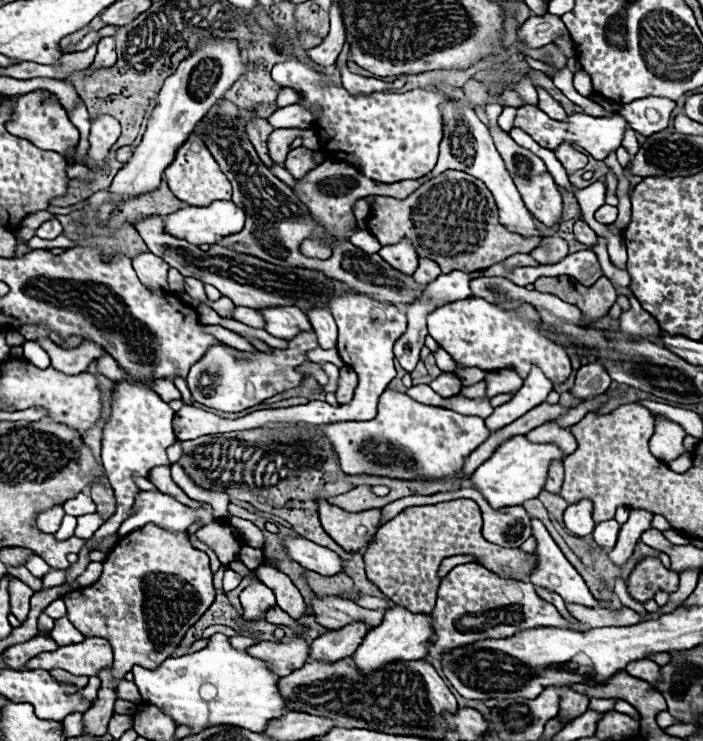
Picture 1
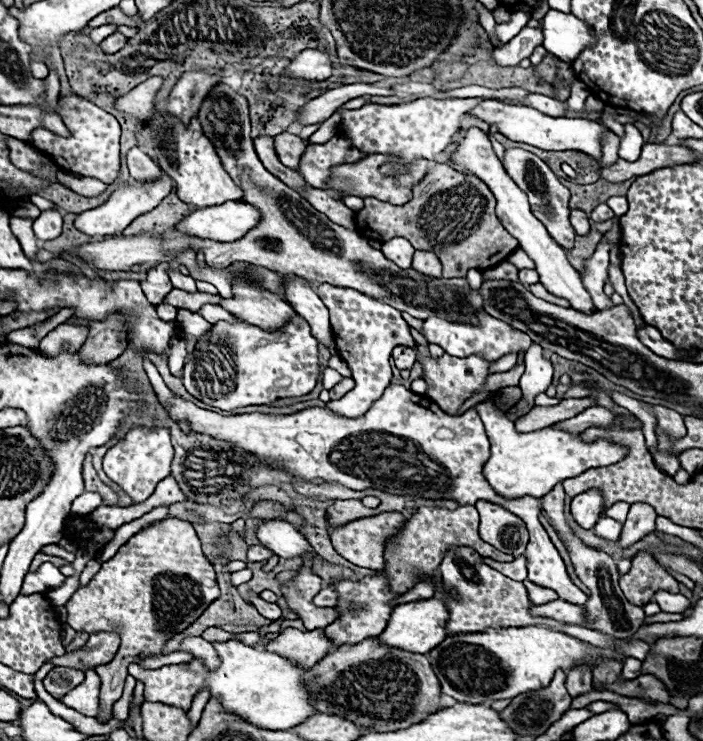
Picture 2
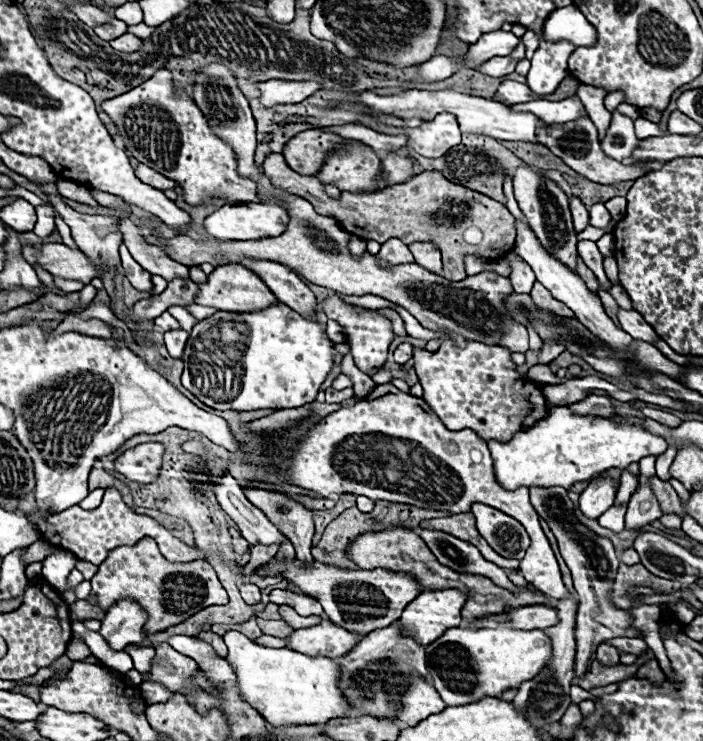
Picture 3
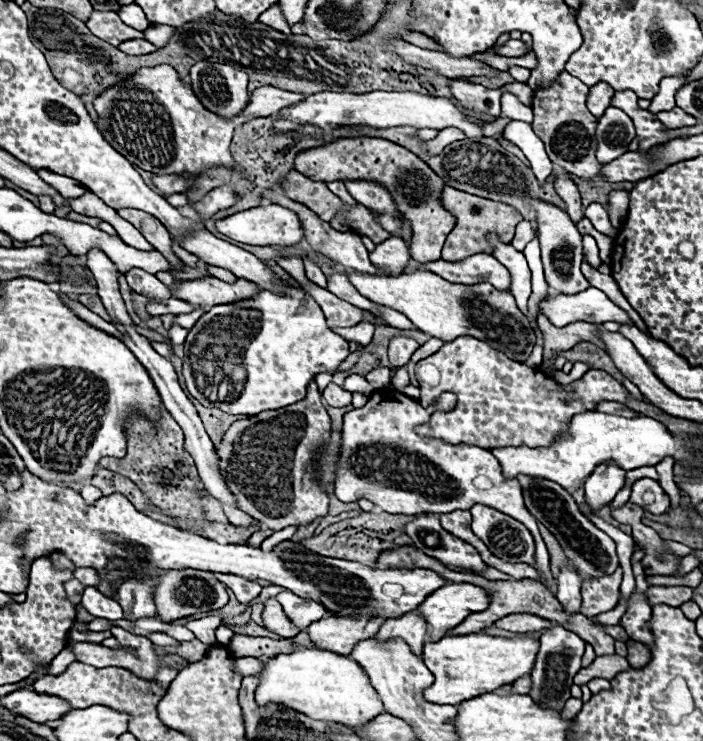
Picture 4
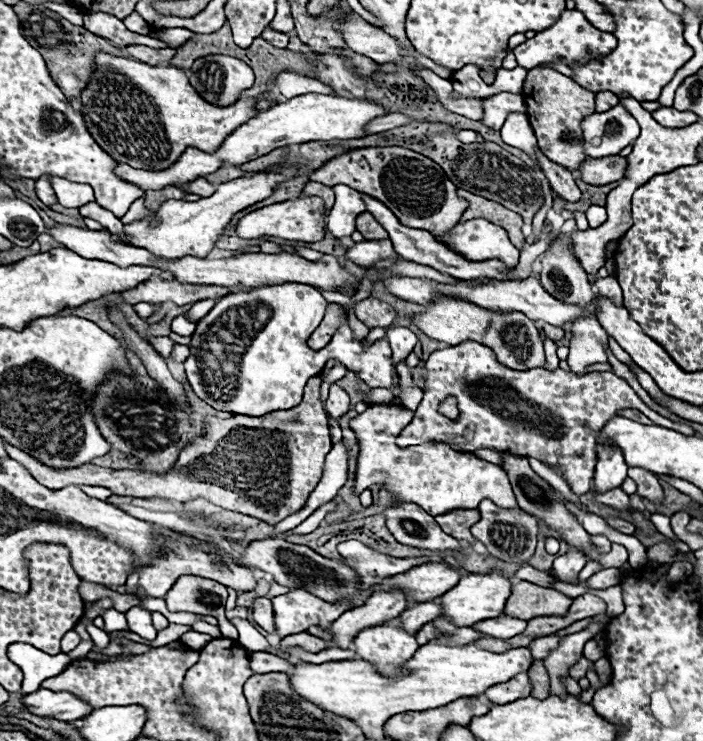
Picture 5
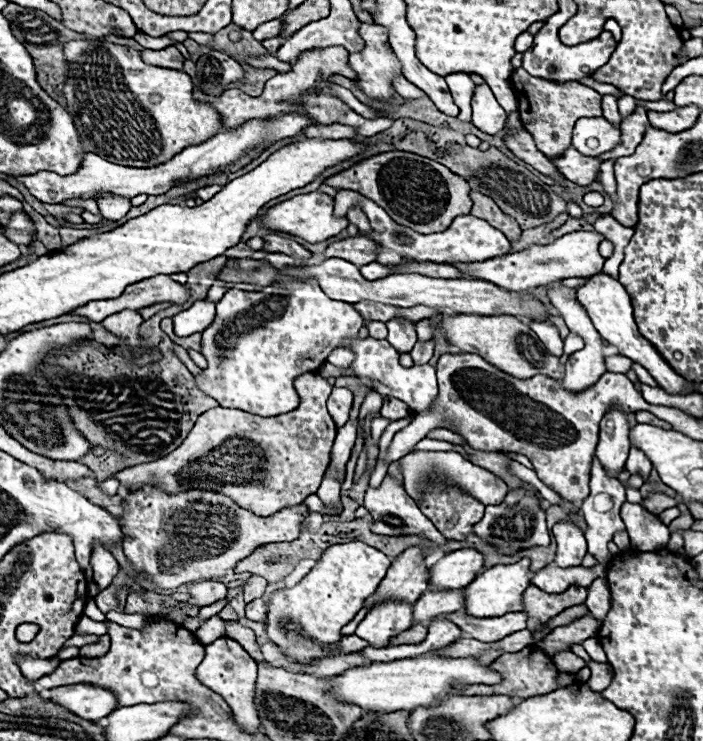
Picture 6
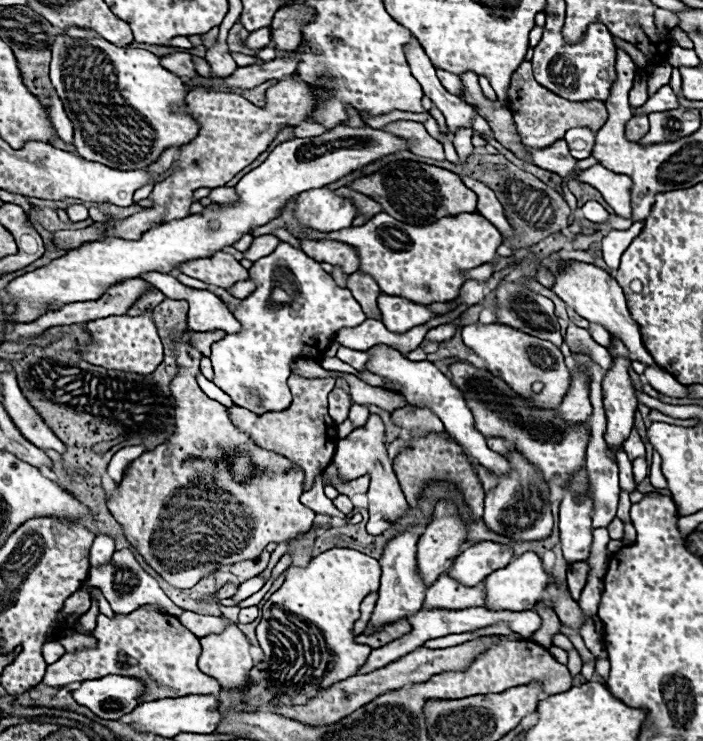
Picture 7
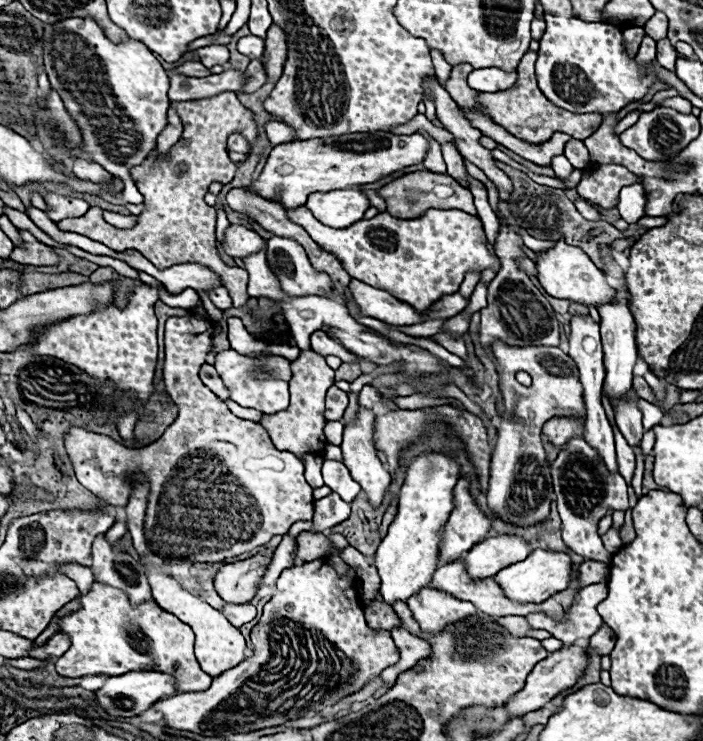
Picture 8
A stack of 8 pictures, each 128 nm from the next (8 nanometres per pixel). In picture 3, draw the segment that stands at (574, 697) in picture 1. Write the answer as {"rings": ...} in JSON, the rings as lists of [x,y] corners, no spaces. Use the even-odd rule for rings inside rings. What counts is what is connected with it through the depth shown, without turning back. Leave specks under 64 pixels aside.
{"rings":[[[532,488],[530,500],[532,500],[536,512],[548,522],[550,530],[554,532],[560,554],[572,572],[574,588],[580,598],[578,612],[576,612],[576,664],[574,664],[576,678],[580,678],[590,670],[600,642],[604,642],[608,638],[616,638],[616,636],[642,636],[642,634],[634,628],[634,618],[632,618],[630,610],[616,608],[610,602],[614,576],[620,566],[614,546],[606,538],[596,536],[594,532],[590,532],[586,526],[582,526],[576,520],[574,504],[568,500],[568,490],[566,488],[548,488],[548,490]]]}

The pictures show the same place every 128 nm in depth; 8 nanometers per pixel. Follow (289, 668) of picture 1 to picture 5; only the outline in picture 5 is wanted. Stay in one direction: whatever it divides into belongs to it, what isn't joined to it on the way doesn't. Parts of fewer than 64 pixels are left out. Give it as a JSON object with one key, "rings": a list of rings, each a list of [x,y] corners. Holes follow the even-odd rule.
{"rings":[[[376,592],[376,596],[370,596],[364,602],[364,606],[346,610],[340,618],[336,618],[326,628],[326,632],[332,634],[334,646],[346,650],[360,630],[372,628],[376,624],[384,624],[400,616],[400,612],[404,610],[406,610],[406,604],[400,592]]]}

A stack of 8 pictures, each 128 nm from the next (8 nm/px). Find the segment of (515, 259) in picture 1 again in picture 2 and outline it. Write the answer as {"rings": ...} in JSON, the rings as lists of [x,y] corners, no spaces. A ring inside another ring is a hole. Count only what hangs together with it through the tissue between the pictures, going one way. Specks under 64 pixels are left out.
{"rings":[[[508,260],[500,262],[496,268],[488,268],[484,270],[484,280],[510,280],[518,281],[518,268],[514,264],[510,264]]]}

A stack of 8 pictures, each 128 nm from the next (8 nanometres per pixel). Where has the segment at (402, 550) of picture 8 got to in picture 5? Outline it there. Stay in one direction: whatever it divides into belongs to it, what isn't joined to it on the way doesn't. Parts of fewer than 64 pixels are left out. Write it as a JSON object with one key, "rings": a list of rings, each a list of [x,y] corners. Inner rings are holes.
{"rings":[[[398,620],[358,632],[354,646],[356,654],[374,664],[382,676],[398,676],[418,648],[416,640],[400,628]]]}

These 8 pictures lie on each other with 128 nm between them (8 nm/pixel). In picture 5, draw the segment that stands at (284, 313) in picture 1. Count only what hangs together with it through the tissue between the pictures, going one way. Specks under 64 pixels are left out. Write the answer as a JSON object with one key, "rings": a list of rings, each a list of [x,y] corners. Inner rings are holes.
{"rings":[[[150,278],[138,288],[124,292],[124,300],[128,304],[138,304],[138,302],[152,302],[152,304],[162,304],[162,302],[172,302],[176,306],[184,304],[194,304],[198,300],[218,300],[226,294],[234,292],[232,288],[224,286],[206,286],[206,284],[180,284],[178,280],[160,280],[160,278]]]}

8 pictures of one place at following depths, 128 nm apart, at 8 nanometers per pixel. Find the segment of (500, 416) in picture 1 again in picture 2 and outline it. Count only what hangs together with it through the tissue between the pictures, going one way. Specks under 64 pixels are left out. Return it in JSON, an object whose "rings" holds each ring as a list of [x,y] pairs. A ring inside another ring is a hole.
{"rings":[[[538,344],[528,348],[524,356],[524,364],[526,364],[526,372],[520,378],[522,398],[506,412],[506,418],[512,422],[528,414],[534,408],[536,396],[544,394],[552,384],[552,362],[542,358],[542,348]]]}

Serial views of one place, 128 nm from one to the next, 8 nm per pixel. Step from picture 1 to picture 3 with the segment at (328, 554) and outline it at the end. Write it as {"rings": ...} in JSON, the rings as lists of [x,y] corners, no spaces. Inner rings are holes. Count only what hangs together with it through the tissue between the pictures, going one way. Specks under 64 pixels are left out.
{"rings":[[[224,472],[220,480],[214,480],[212,484],[216,484],[218,490],[216,498],[222,506],[222,510],[238,524],[242,536],[252,544],[284,544],[288,542],[288,536],[284,536],[276,524],[272,524],[256,506],[252,506],[246,496],[244,490],[240,488],[240,484],[228,474]]]}

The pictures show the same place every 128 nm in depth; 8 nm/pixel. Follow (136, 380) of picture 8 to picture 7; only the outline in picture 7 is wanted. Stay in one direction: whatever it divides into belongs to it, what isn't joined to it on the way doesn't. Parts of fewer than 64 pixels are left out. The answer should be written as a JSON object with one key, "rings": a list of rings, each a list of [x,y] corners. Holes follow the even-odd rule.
{"rings":[[[152,314],[144,316],[110,316],[92,320],[86,324],[88,332],[94,336],[94,346],[84,348],[84,360],[96,366],[104,368],[116,368],[124,372],[140,372],[148,374],[158,368],[158,364],[164,360],[164,346],[156,334]]]}

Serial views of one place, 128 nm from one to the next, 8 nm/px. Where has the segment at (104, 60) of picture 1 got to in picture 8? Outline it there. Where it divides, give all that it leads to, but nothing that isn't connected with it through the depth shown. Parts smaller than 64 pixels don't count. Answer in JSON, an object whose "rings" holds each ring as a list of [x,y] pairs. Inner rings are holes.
{"rings":[[[184,62],[176,68],[172,68],[170,72],[180,72],[184,76],[208,76],[210,74],[210,70],[206,66],[202,66],[200,62]]]}

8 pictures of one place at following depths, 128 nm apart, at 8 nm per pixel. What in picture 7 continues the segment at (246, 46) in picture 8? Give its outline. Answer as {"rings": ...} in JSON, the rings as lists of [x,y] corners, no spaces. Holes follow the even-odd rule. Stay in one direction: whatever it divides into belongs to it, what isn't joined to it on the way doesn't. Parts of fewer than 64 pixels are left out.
{"rings":[[[258,28],[256,32],[252,32],[252,34],[246,38],[246,46],[254,48],[254,50],[266,48],[268,44],[270,44],[270,28]]]}

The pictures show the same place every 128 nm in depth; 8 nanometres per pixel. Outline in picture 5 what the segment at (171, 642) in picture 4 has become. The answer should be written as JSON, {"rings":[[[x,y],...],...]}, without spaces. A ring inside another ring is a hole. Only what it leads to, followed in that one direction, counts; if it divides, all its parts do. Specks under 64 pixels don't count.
{"rings":[[[136,606],[126,612],[126,620],[132,632],[140,634],[144,640],[156,640],[156,630],[152,626],[152,618],[148,610],[138,610]]]}

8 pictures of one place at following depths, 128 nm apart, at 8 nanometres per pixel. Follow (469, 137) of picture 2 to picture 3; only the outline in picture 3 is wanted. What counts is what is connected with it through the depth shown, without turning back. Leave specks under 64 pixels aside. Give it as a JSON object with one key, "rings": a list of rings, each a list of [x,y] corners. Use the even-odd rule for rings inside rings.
{"rings":[[[516,220],[516,244],[514,244],[514,252],[516,252],[522,260],[526,260],[526,262],[530,264],[530,268],[532,268],[534,274],[536,274],[536,280],[538,280],[542,286],[546,286],[546,288],[550,290],[550,294],[552,294],[556,300],[564,302],[570,310],[574,310],[576,318],[578,318],[594,336],[600,336],[600,340],[608,340],[608,344],[612,344],[612,348],[622,348],[624,344],[630,344],[630,342],[632,342],[632,336],[624,334],[624,332],[622,332],[620,328],[616,328],[616,324],[608,318],[608,314],[606,314],[604,308],[602,308],[600,298],[598,298],[592,290],[588,290],[588,286],[584,284],[584,280],[582,280],[576,272],[572,272],[568,266],[564,266],[560,260],[556,260],[556,258],[540,244],[540,240],[538,240],[536,234],[532,232],[532,228],[530,228],[526,222],[522,222],[522,220]]]}

